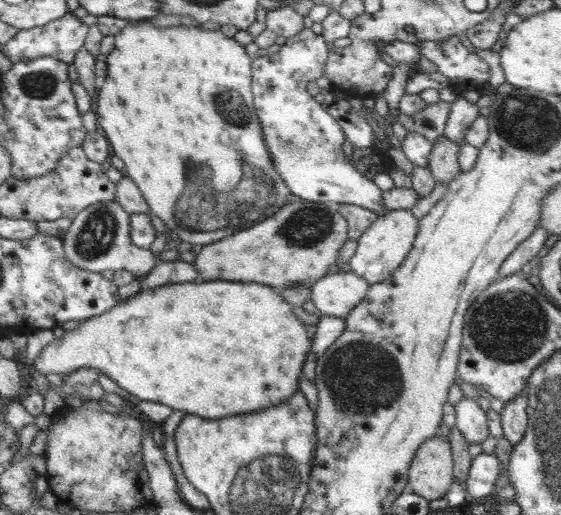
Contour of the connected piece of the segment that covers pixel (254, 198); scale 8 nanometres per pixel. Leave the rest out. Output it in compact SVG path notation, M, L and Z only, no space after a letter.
M138 19L136 22L124 27L120 32L114 35L115 47L110 54L103 57L106 61L107 76L102 88L97 89L98 96L96 100L95 114L97 115L97 124L99 131L107 139L111 146L111 152L114 153L125 164L125 176L128 176L138 188L142 191L150 211L154 216L158 216L172 232L176 232L180 241L190 242L190 244L209 245L210 243L222 240L227 236L246 230L246 226L254 226L262 222L265 218L270 218L270 214L278 212L286 204L286 198L290 196L290 189L284 183L280 173L274 167L274 159L270 157L270 151L264 144L264 134L262 125L258 121L253 103L253 94L251 89L253 72L250 56L246 54L245 47L238 44L234 38L224 36L221 31L205 30L196 26L171 26L156 27L148 19Z

